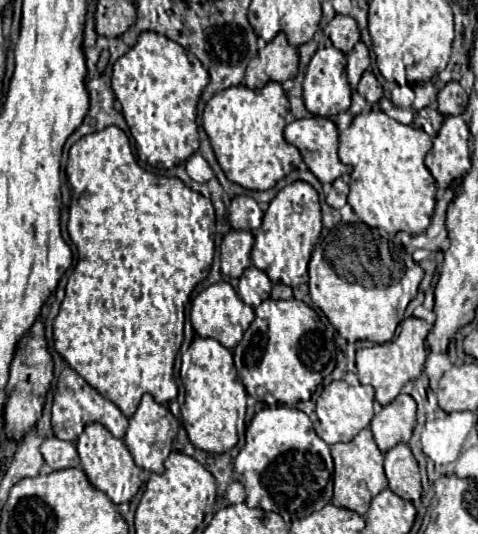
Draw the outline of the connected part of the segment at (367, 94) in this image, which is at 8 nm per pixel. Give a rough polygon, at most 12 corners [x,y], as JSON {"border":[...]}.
{"border":[[372,71],[358,83],[358,93],[376,103],[382,97],[382,85]]}

